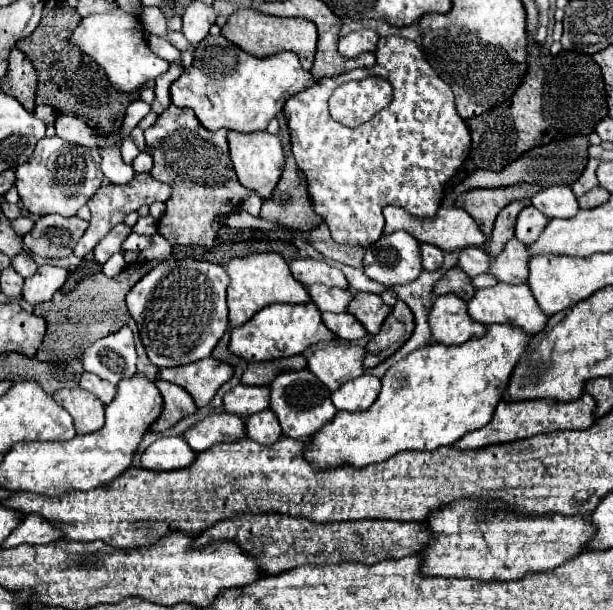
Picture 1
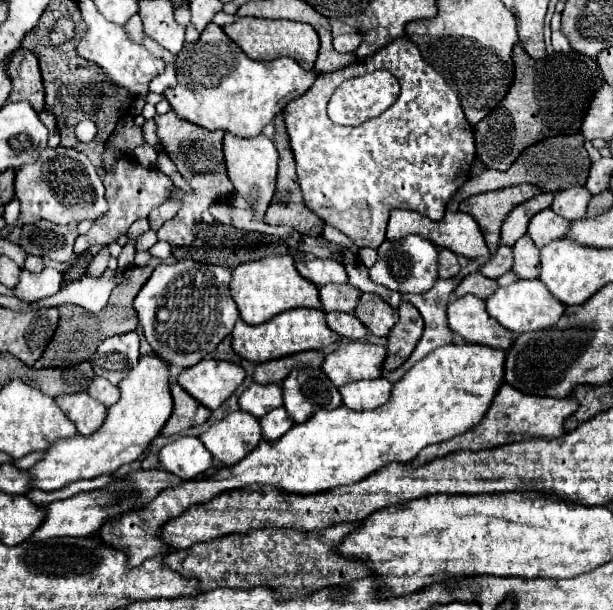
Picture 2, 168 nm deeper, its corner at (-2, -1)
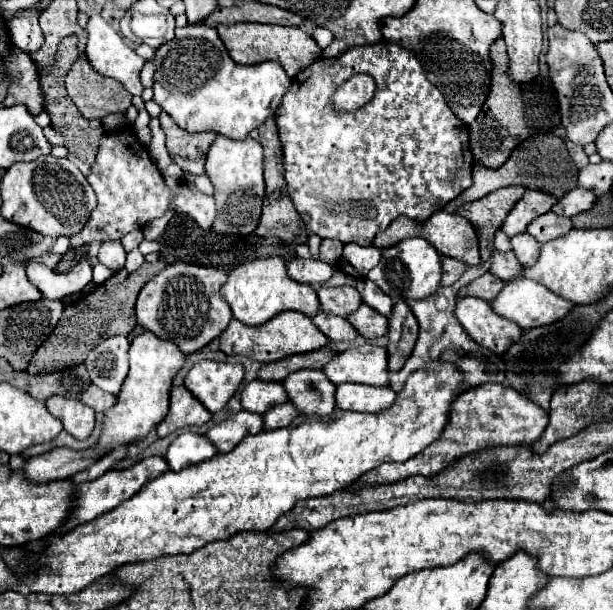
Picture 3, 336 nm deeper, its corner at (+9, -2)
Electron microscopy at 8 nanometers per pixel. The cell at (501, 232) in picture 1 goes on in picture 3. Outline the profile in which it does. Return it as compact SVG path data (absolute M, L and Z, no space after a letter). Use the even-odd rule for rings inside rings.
M527 191L521 197L521 201L517 201L517 205L507 215L505 223L501 225L501 231L509 239L519 233L525 233L525 229L533 221L533 217L539 217L539 215L551 211L551 207L555 203L557 203L557 197L553 197L553 195L547 195L541 191Z

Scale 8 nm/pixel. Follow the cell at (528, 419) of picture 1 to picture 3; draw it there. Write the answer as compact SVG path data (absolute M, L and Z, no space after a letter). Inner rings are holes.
M483 383L483 385L471 387L453 401L453 407L449 413L449 425L445 427L443 435L435 443L431 443L423 453L411 457L405 463L383 463L371 469L357 481L357 485L359 483L369 483L369 485L395 483L411 475L433 477L441 469L445 469L451 461L463 455L471 455L481 449L499 447L499 445L519 445L519 443L533 445L545 431L547 419L549 415L545 413L545 409L541 409L537 403L529 401L525 395L517 393L515 389L509 389L499 383Z

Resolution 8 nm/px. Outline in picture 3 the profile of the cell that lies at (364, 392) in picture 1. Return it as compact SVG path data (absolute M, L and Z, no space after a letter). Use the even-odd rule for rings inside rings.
M341 383L337 385L337 407L349 411L375 413L393 405L397 393L391 387L371 387L363 383Z

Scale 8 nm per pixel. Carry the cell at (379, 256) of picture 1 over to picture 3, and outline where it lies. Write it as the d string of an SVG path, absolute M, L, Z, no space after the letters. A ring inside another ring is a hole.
M405 239L383 251L383 257L373 271L367 275L383 293L395 301L425 299L435 293L441 281L441 255L425 239Z

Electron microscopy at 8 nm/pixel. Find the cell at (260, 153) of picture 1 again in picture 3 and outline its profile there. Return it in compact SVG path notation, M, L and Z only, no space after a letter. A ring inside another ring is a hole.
M217 135L209 153L207 153L207 177L215 187L215 203L219 215L213 223L213 229L219 233L231 235L249 235L255 231L261 215L261 203L265 195L263 183L263 147L259 141L247 137L243 141L233 141L223 135Z

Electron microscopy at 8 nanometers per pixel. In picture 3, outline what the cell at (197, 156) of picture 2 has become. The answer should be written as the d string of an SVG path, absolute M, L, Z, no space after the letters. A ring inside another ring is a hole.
M161 111L159 121L161 121L161 129L165 131L167 151L173 159L173 163L177 163L185 173L203 175L207 151L209 151L213 139L217 137L217 133L213 133L213 131L205 131L205 133L183 131L181 127L177 127L173 123L173 119L165 111Z

